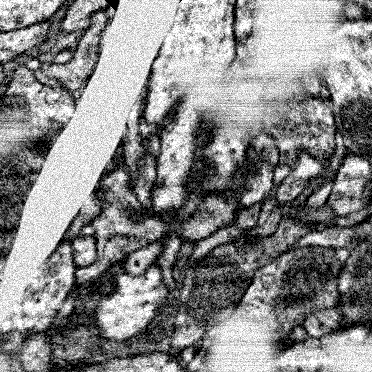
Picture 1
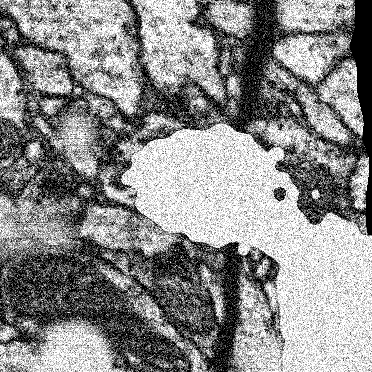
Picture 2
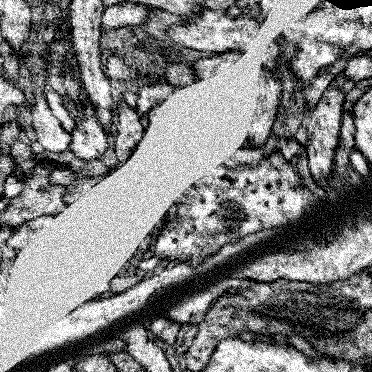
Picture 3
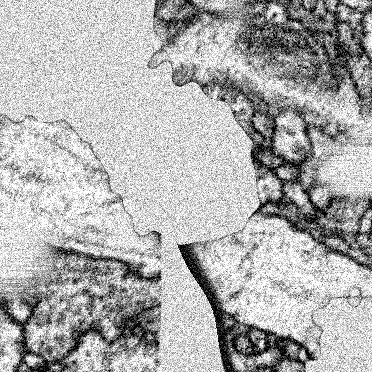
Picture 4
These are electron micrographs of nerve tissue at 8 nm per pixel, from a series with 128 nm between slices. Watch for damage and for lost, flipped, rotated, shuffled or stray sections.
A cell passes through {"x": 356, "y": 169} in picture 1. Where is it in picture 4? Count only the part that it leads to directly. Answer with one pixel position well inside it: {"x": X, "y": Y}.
{"x": 0, "y": 336}

